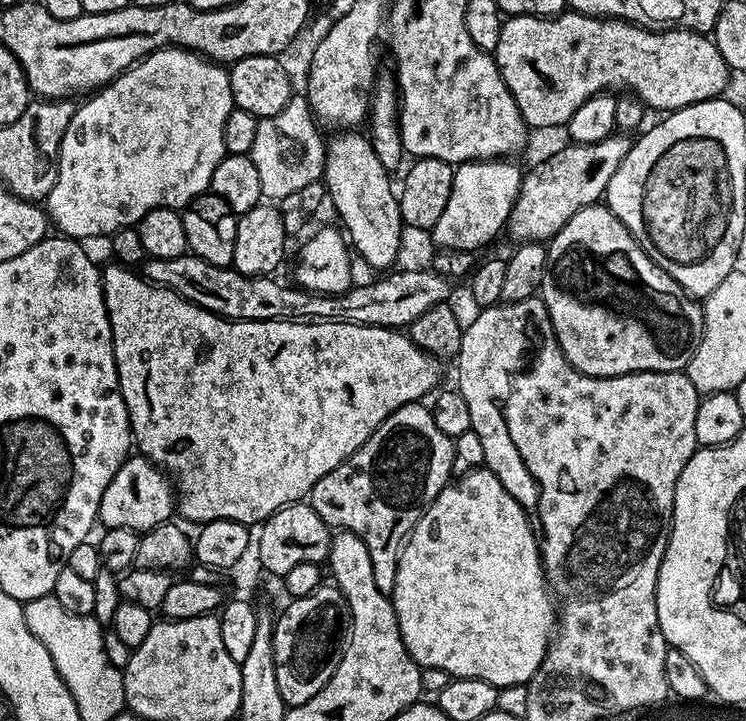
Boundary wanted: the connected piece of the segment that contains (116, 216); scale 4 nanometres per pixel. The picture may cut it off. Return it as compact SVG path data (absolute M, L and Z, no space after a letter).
M175 46L171 48L160 48L156 52L152 52L149 56L144 57L139 64L133 64L131 68L127 68L122 75L117 76L116 79L109 82L109 84L104 85L103 88L99 89L95 94L89 95L88 100L83 105L82 103L77 107L74 118L70 118L70 126L66 126L66 134L62 134L62 146L60 147L60 157L58 158L58 178L54 182L54 190L50 190L48 199L46 201L46 215L54 225L55 231L57 233L63 234L65 236L71 236L73 240L78 240L81 242L88 242L91 236L104 236L104 238L111 237L113 232L116 232L120 228L130 228L139 225L140 219L150 211L151 208L174 208L177 210L183 209L185 206L183 204L188 204L191 202L195 196L200 196L203 192L207 193L209 191L212 175L214 170L218 166L218 162L222 162L224 157L224 131L226 130L226 118L230 118L230 114L233 110L232 103L232 91L230 90L230 78L228 77L228 68L225 65L217 64L215 60L205 59L201 56L199 52L189 52L187 48L177 48Z

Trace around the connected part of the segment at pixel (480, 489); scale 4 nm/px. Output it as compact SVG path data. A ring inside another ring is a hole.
M481 466L461 475L451 486L442 489L438 498L434 498L432 505L422 514L422 518L409 532L408 539L404 541L404 547L400 550L398 574L394 578L394 590L390 594L390 599L394 606L394 614L398 618L398 630L402 634L402 642L410 658L414 658L420 669L434 666L438 670L446 670L446 674L457 680L478 678L482 682L490 682L497 690L506 686L527 684L530 678L534 678L538 666L542 666L542 658L546 654L548 645L552 643L554 629L558 623L558 608L544 579L537 529L524 507L507 492L502 482L498 482L496 475L487 466Z

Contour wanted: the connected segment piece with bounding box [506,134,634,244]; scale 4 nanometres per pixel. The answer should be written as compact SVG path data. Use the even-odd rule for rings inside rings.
M613 134L593 144L568 142L565 143L565 148L558 149L553 156L546 157L541 164L534 165L529 172L527 169L520 182L518 198L508 216L507 235L512 235L513 241L521 244L551 240L553 236L558 234L558 230L562 230L562 226L566 226L566 222L570 222L570 218L574 218L574 214L578 214L578 210L597 203L607 193L610 178L614 178L614 170L618 170L618 166L622 166L622 158L626 158L626 154L630 154L633 143L633 137L628 134Z

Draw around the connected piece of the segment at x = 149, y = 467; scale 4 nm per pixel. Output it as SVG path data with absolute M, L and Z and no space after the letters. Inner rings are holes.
M139 454L129 455L123 466L110 478L106 494L102 494L99 523L105 529L128 528L131 532L143 534L154 526L167 524L174 516L174 484L156 465Z

